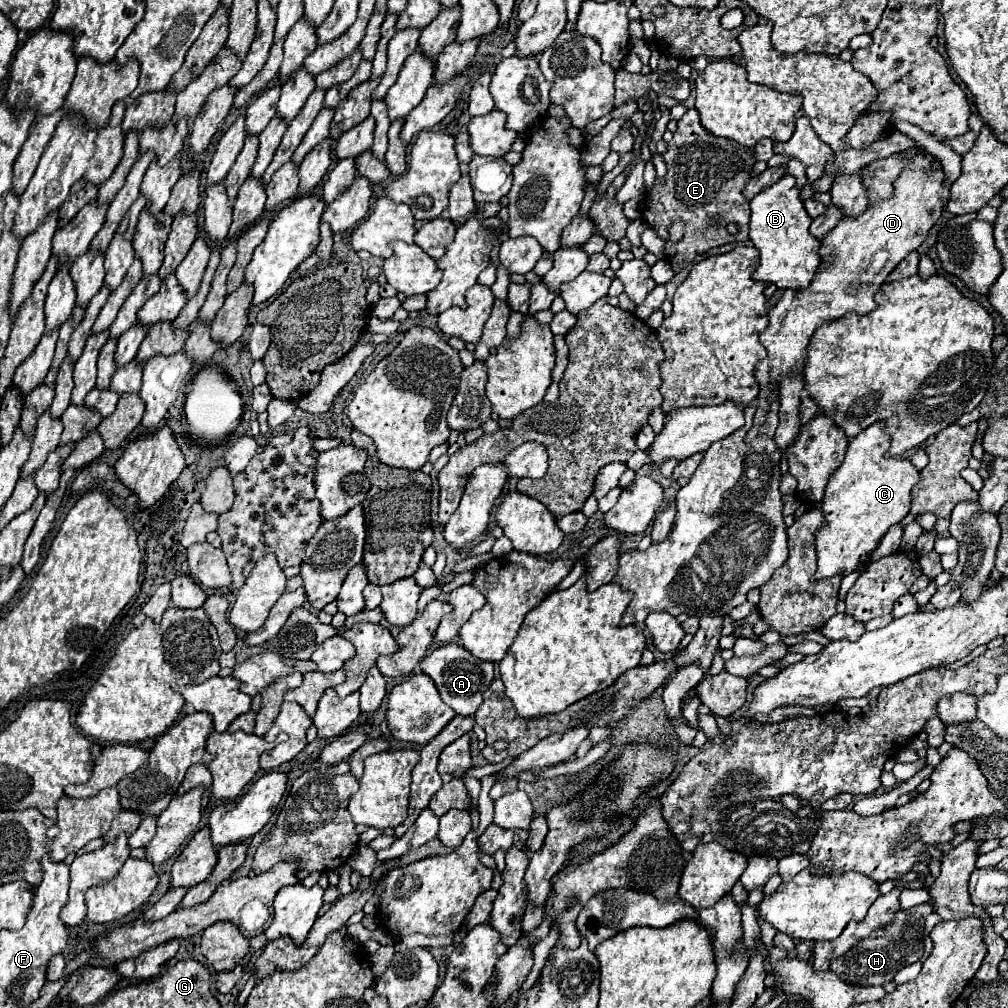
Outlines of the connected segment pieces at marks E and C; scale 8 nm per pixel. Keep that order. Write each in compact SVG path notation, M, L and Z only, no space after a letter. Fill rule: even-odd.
M692 107L678 121L678 131L668 143L664 161L668 165L666 181L654 185L652 193L644 201L642 219L662 239L666 239L664 255L670 261L674 273L682 271L684 267L690 267L696 261L696 255L702 255L712 247L748 239L750 207L742 191L752 179L750 173L756 163L754 149L744 149L744 145L736 145L736 141L728 141L726 137L720 139L714 133L708 133L708 129L704 129L704 125L700 123L700 113ZM712 215L720 217L720 227L708 225L708 219ZM674 219L684 221L684 235L680 241L670 243L668 229ZM728 223L736 223L738 233L728 233Z
M878 421L858 433L846 451L844 463L832 473L828 485L826 485L826 495L822 499L822 511L826 515L828 525L822 527L816 533L816 553L818 553L818 571L814 579L824 579L832 577L840 571L850 573L858 567L860 561L868 557L870 551L878 545L880 537L896 523L900 523L908 511L910 511L910 499L912 499L912 487L920 481L920 471L912 465L910 459L906 457L884 457L884 453L890 447L890 437L888 431L884 429L884 421Z

